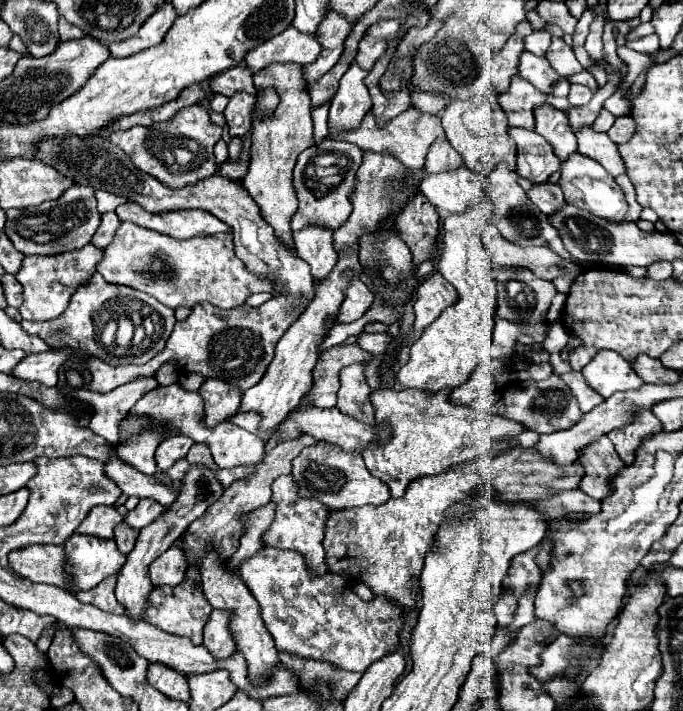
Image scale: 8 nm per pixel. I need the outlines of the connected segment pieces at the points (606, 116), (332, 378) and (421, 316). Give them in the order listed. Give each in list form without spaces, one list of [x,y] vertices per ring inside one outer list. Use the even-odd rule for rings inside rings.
[[[600,110],[600,114],[598,114],[598,118],[596,118],[596,122],[592,124],[592,130],[594,132],[608,132],[608,128],[614,124],[614,116],[608,112],[608,110]]]
[[[356,344],[350,346],[334,346],[330,350],[324,350],[316,368],[314,368],[314,386],[308,394],[310,402],[314,406],[320,408],[332,408],[336,406],[336,392],[338,392],[338,372],[352,364],[352,362],[360,362],[360,360],[368,360],[366,366],[366,380],[370,384],[370,388],[378,388],[378,364],[380,358],[374,358],[372,354],[360,350]]]
[[[434,270],[434,274],[420,282],[416,294],[418,298],[414,304],[414,326],[418,330],[424,330],[428,324],[432,324],[440,316],[440,312],[454,304],[454,300],[458,298],[454,286],[448,284],[438,270]]]

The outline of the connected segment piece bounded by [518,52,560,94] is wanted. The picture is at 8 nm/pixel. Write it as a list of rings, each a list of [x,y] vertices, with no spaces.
[[[522,52],[520,56],[520,64],[518,64],[520,76],[530,80],[530,84],[534,84],[540,92],[552,92],[552,84],[560,78],[548,64],[546,58],[538,58],[530,52]]]

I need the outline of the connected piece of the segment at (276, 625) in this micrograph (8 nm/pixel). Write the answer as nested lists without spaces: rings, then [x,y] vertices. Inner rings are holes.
[[[264,546],[240,566],[240,576],[256,596],[262,620],[278,652],[322,660],[338,670],[364,674],[370,664],[398,648],[399,630],[404,626],[404,614],[398,606],[382,596],[364,602],[352,592],[348,580],[338,574],[310,574],[298,552]]]

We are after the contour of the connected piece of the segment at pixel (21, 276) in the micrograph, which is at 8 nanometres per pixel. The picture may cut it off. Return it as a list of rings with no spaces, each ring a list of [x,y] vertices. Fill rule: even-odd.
[[[92,244],[56,256],[26,256],[22,268],[16,272],[16,278],[24,286],[24,304],[18,308],[22,318],[40,322],[60,316],[66,310],[70,296],[76,292],[80,284],[84,284],[94,274],[96,264],[100,260],[102,260],[102,248],[96,248]]]

